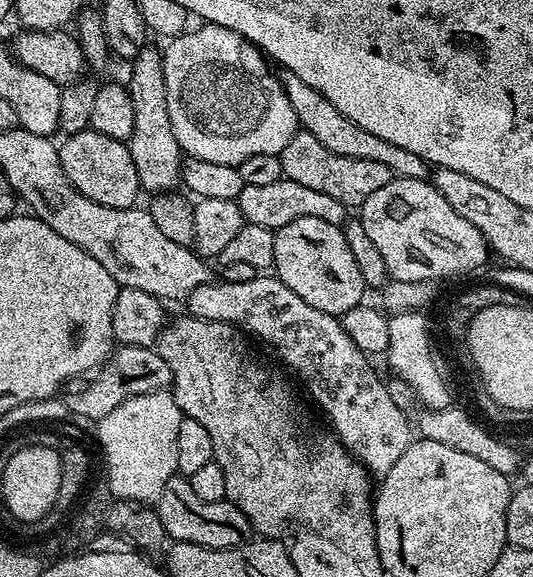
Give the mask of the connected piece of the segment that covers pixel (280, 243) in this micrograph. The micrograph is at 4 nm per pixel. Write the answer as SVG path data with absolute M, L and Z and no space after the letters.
M296 218L296 222L288 222L288 226L277 229L274 237L276 238L276 258L274 259L273 271L278 279L284 282L284 286L288 286L288 290L296 290L296 294L300 294L300 298L304 298L304 302L308 302L308 306L316 306L316 310L324 310L324 314L341 318L345 312L352 310L352 306L363 303L365 296L362 295L367 295L368 289L356 258L352 258L352 250L348 250L345 231L339 225L324 222L324 218Z

